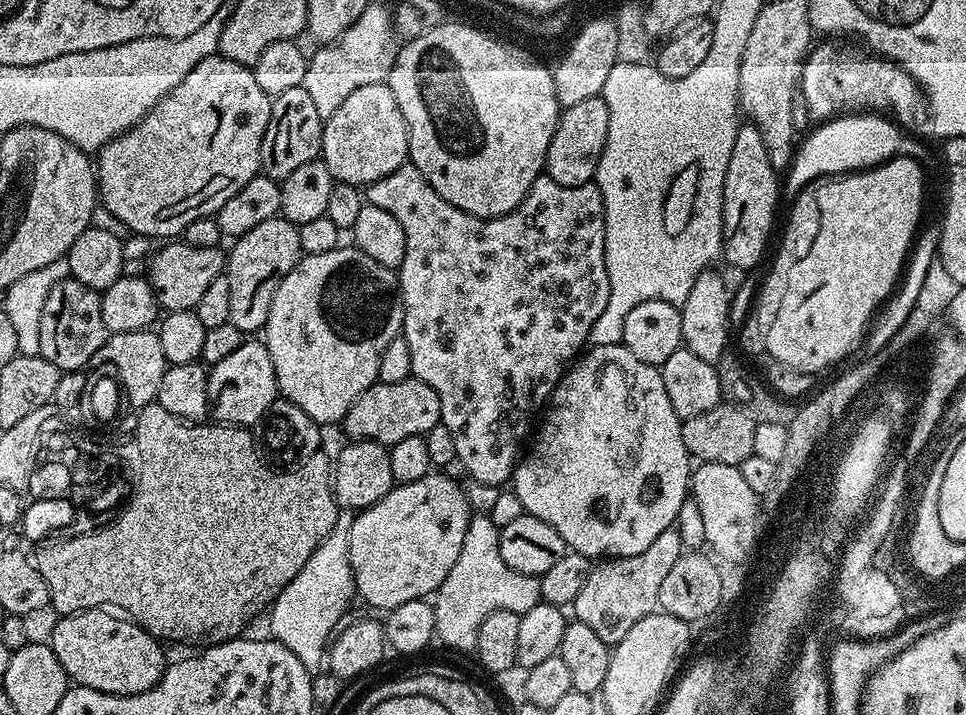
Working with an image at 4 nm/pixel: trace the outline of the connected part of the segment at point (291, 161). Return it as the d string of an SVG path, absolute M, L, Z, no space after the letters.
M303 86L278 94L273 99L270 122L262 138L260 167L263 175L277 182L285 180L292 171L298 170L298 166L303 166L304 163L321 155L323 137L324 119L318 114L314 101L310 98L310 94L306 94Z

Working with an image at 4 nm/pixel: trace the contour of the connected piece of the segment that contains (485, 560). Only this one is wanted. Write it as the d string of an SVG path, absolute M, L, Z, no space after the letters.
M469 483L466 488L466 495L471 511L475 513L469 517L466 535L462 542L461 553L454 562L453 569L446 576L446 581L437 589L433 601L435 610L435 630L437 641L439 640L446 646L460 652L473 653L477 646L478 626L485 620L487 614L493 613L494 610L510 610L512 613L522 614L532 609L538 603L541 603L541 584L539 577L524 575L521 572L513 570L507 566L502 559L500 546L500 531L491 515L494 510L494 502L498 498L500 488L495 488L489 484Z

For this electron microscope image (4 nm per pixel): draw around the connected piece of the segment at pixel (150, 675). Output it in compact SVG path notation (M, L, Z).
M89 610L71 612L57 621L50 643L73 685L115 696L133 696L150 690L162 678L166 659L161 641L131 619L112 610Z

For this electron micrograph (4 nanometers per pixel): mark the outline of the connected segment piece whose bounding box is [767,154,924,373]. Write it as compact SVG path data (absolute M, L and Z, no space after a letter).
M901 154L867 170L837 175L815 185L820 211L818 238L814 238L806 258L790 270L786 298L782 298L782 306L770 329L767 355L796 370L815 373L816 368L838 363L856 343L859 345L865 339L870 321L893 295L901 279L906 257L918 232L916 223L924 208L924 172L920 165L919 159Z

